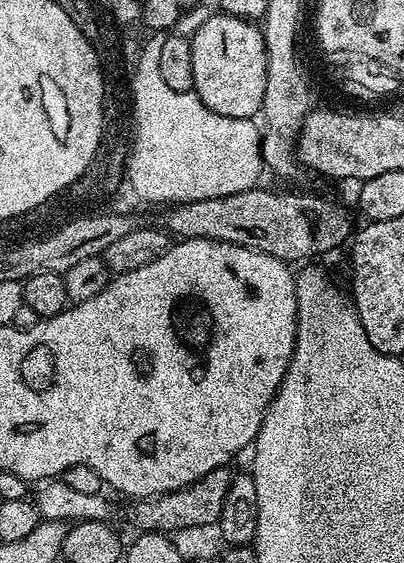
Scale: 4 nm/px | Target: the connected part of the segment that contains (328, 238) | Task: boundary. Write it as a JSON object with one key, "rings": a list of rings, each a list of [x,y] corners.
{"rings":[[[254,186],[242,192],[230,192],[210,200],[193,200],[190,204],[178,204],[170,207],[169,212],[159,221],[160,227],[170,237],[188,238],[190,240],[222,240],[263,254],[279,258],[286,262],[305,260],[308,256],[321,256],[354,235],[355,223],[345,208],[340,208],[333,200],[324,200],[321,196],[304,196],[301,192],[272,192],[269,188]]]}

